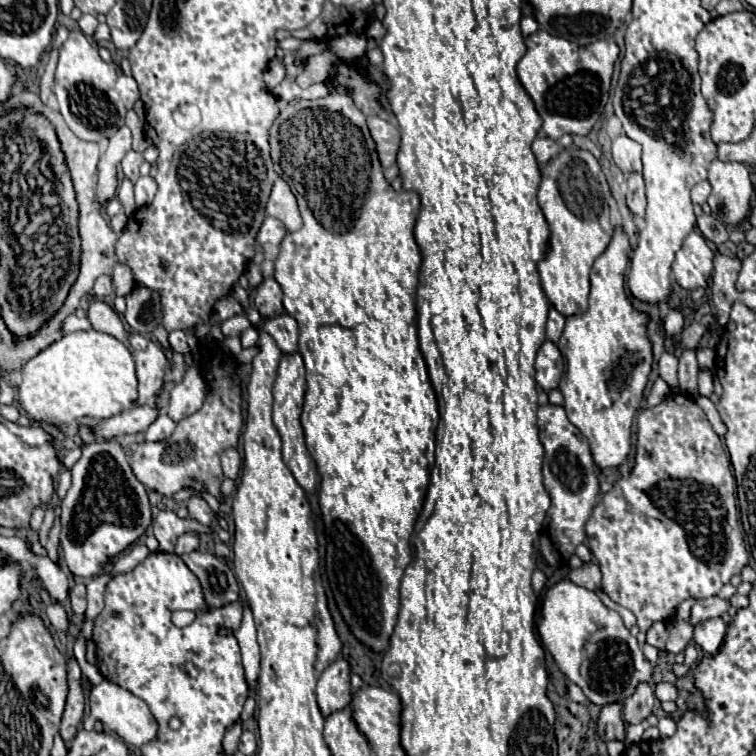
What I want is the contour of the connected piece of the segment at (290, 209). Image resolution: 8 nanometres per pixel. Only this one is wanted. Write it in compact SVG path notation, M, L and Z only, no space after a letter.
M281 177L273 185L273 191L267 203L267 215L283 221L289 231L297 231L301 227L301 213L297 209L297 199L293 197L289 183Z

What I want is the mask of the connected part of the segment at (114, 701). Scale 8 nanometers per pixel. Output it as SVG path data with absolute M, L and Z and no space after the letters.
M101 681L99 685L93 685L91 695L89 695L89 707L91 707L93 719L99 719L105 727L109 727L113 733L117 733L125 743L133 747L141 747L149 743L151 739L155 739L157 721L151 715L147 703L111 681Z

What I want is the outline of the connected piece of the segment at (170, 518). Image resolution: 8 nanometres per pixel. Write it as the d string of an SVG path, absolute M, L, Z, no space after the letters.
M159 511L159 515L153 519L153 533L159 541L159 549L165 553L173 553L175 541L183 533L211 533L211 527L201 525L193 519L179 519L173 511Z

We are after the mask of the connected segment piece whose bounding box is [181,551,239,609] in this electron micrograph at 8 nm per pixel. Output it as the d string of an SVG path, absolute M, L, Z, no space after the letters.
M203 551L181 555L181 559L201 581L205 605L209 609L219 609L239 599L239 583L225 561Z

